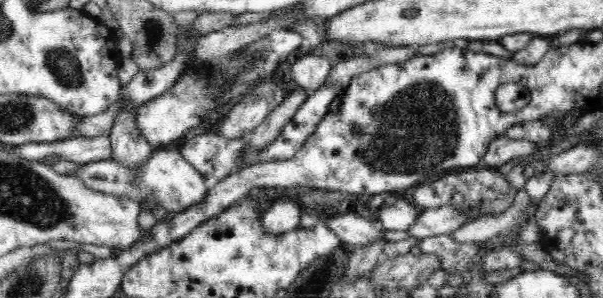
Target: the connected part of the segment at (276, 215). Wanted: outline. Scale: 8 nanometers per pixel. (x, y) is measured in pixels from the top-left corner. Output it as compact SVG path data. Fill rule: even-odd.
M276 199L267 213L262 216L261 224L270 235L283 235L293 231L299 222L302 212L297 203L291 199Z

